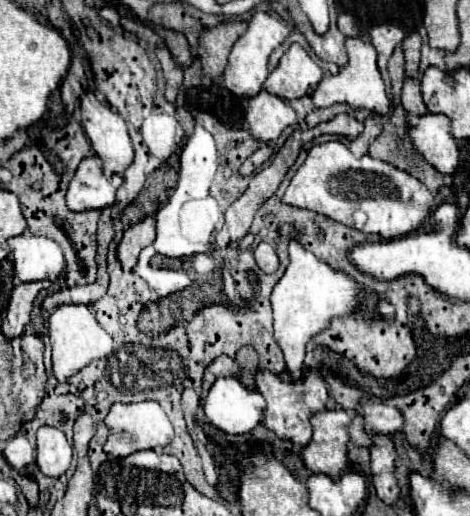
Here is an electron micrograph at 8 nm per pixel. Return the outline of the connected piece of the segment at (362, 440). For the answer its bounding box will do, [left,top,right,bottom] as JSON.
[348,415,370,447]

